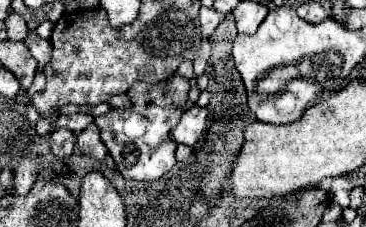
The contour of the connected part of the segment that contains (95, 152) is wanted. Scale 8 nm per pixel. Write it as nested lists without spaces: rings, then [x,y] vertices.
[[[89,124],[89,126],[79,134],[77,146],[79,146],[79,150],[81,150],[85,156],[91,156],[91,158],[97,158],[99,162],[105,162],[107,148],[105,148],[105,144],[101,142],[99,128],[97,128],[95,124]]]

